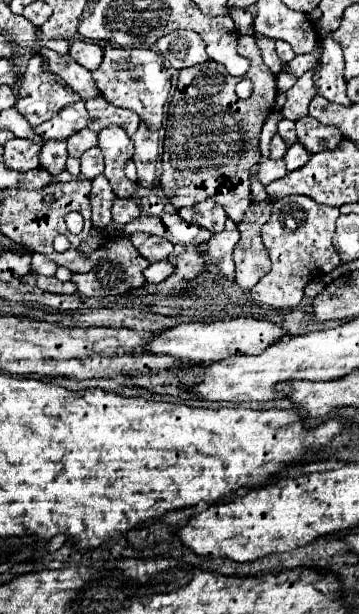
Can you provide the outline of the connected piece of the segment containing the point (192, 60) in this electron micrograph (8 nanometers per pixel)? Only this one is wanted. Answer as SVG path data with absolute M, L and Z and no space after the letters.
M174 30L166 36L162 36L156 42L158 52L170 62L170 66L174 68L188 68L188 66L196 66L208 60L206 54L206 46L200 38L200 34L192 32L192 30Z

